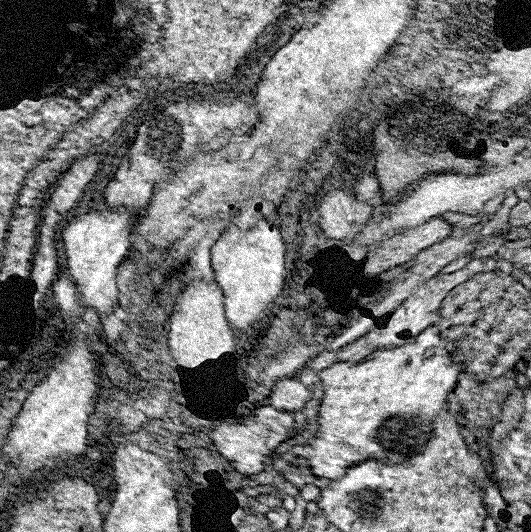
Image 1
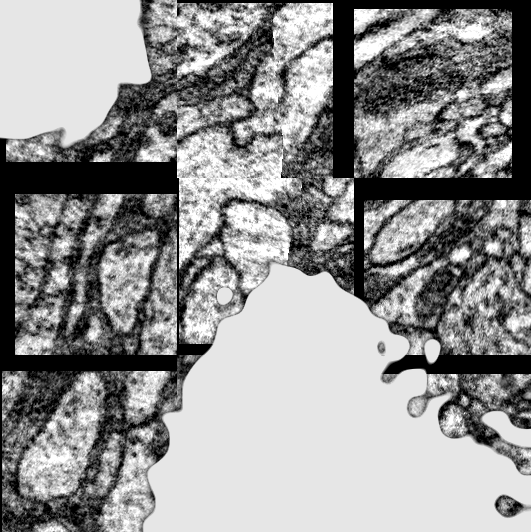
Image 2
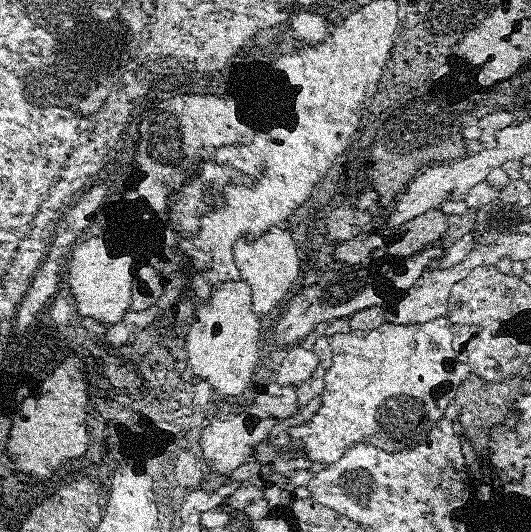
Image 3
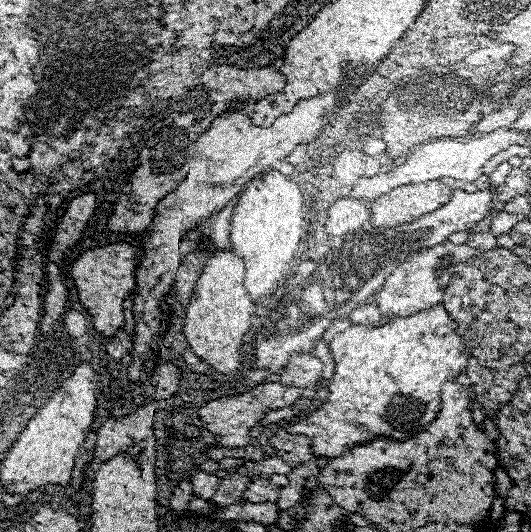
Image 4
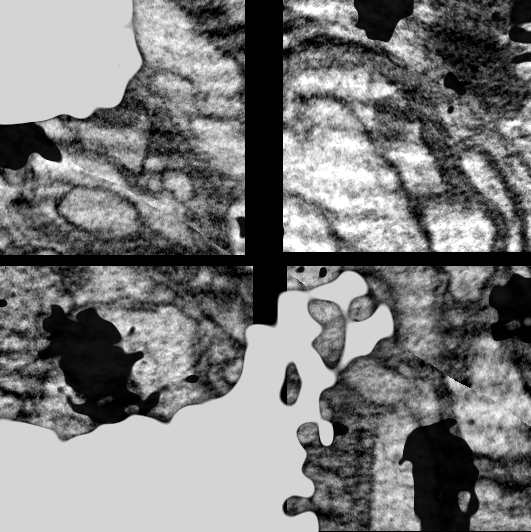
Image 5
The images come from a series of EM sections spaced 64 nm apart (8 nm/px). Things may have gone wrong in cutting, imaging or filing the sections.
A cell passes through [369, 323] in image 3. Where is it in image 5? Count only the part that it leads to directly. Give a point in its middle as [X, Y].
[161, 294]

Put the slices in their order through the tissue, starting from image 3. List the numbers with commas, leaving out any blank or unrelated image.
3, 1, 4, 5, 2

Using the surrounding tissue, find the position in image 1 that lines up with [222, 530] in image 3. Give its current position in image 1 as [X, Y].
[247, 531]

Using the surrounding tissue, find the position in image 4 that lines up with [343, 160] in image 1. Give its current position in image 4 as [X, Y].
[355, 130]

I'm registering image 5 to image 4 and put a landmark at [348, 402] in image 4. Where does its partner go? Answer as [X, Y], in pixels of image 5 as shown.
[174, 378]

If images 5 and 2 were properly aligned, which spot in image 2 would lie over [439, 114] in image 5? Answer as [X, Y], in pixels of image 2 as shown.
[124, 117]

